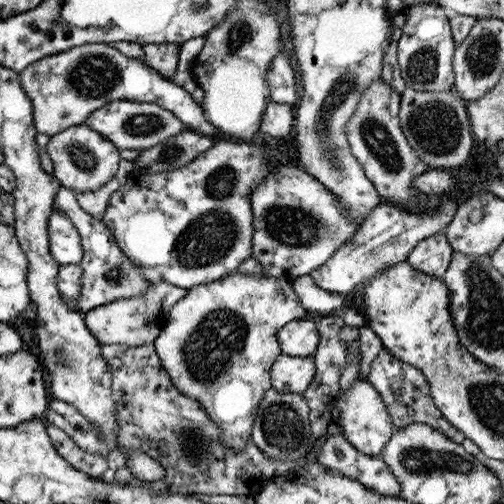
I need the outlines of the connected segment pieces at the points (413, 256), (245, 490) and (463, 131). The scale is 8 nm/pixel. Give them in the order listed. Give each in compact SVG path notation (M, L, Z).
M439 232L420 240L409 251L406 261L411 267L427 275L441 278L447 272L451 250L444 232Z
M105 344L100 347L103 365L110 373L110 396L115 408L117 422L116 434L119 434L119 448L133 448L145 452L151 460L156 460L165 470L159 482L151 481L151 488L170 493L189 493L205 496L227 495L255 497L265 485L273 483L275 478L285 475L292 466L298 466L305 460L305 456L293 461L279 461L263 455L250 441L239 451L225 447L219 439L222 431L210 421L205 409L197 400L191 400L178 392L171 383L169 375L161 367L159 357L154 352L152 344L143 344L135 348L125 345Z
M404 88L399 96L398 119L407 144L428 168L459 166L469 158L473 137L466 102L453 88L441 92L423 92Z

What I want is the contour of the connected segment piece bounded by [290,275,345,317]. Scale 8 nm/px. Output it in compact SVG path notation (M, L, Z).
M310 275L297 276L290 285L299 304L307 312L313 312L315 317L331 314L335 308L341 308L345 304L343 293L321 290Z

